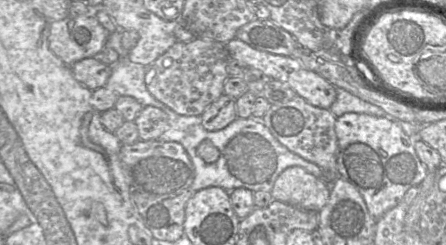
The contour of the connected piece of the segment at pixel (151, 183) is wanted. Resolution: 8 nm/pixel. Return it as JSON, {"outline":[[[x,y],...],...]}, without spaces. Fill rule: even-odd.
{"outline":[[[138,140],[129,145],[122,145],[119,159],[129,176],[130,188],[143,190],[158,198],[174,197],[188,189],[194,180],[194,167],[186,150],[178,142]]]}

